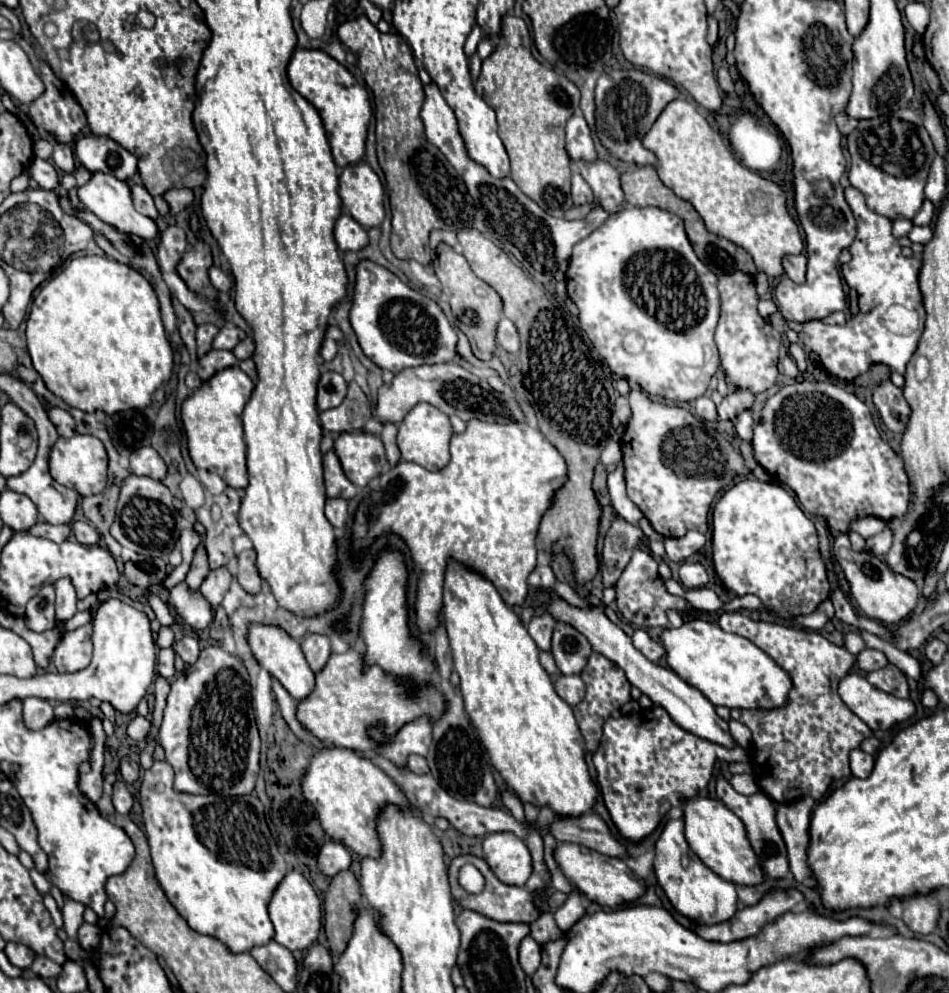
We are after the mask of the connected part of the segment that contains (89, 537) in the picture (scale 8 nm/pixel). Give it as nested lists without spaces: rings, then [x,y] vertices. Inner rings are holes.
[[[72,522],[70,524],[72,528],[72,534],[74,538],[80,542],[80,544],[96,544],[100,540],[100,534],[88,524],[88,522]]]

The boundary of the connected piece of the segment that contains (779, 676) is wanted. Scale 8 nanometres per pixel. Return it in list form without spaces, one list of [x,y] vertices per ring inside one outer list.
[[[692,620],[660,634],[668,666],[690,686],[702,690],[714,706],[728,708],[776,708],[786,702],[790,676],[750,640],[728,634],[720,626]]]

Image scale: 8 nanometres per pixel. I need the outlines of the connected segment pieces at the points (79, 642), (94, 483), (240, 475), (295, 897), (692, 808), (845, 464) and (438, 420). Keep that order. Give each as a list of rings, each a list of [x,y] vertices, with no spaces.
[[[92,624],[66,632],[62,642],[54,650],[54,666],[58,672],[78,672],[84,670],[92,660]]]
[[[74,434],[72,438],[60,436],[48,454],[48,468],[52,478],[70,490],[76,490],[80,496],[92,496],[104,490],[106,466],[108,466],[108,456],[104,444],[90,434]]]
[[[230,366],[202,382],[202,386],[194,390],[180,408],[182,424],[188,436],[188,454],[194,466],[218,474],[232,488],[246,488],[248,482],[242,410],[252,388],[254,382],[240,370],[240,366]]]
[[[288,872],[284,876],[284,880],[276,886],[276,890],[268,902],[268,914],[274,924],[274,940],[278,944],[282,944],[284,948],[288,948],[290,952],[306,950],[318,938],[320,918],[322,918],[320,900],[318,900],[314,888],[310,886],[310,882],[298,872]]]
[[[700,796],[686,798],[684,828],[686,828],[686,840],[694,850],[694,854],[724,880],[734,884],[750,884],[750,886],[756,886],[764,880],[762,868],[758,866],[754,852],[750,850],[750,842],[746,838],[742,820],[732,810],[728,810],[720,800],[700,798]]]
[[[796,382],[780,388],[762,408],[762,418],[754,426],[754,458],[780,484],[796,492],[798,502],[810,514],[828,518],[830,526],[848,532],[848,522],[862,516],[878,516],[882,520],[898,518],[908,508],[910,486],[902,466],[902,458],[880,438],[870,410],[852,392],[832,382]]]
[[[416,404],[398,424],[396,442],[402,452],[402,460],[416,462],[428,470],[440,470],[450,462],[450,438],[452,426],[448,422],[448,416],[430,404]]]

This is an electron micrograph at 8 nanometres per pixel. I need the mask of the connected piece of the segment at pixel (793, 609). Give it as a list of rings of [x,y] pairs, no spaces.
[[[740,480],[720,496],[712,512],[712,554],[716,574],[726,590],[738,596],[756,594],[766,608],[784,618],[792,614],[812,614],[830,594],[826,566],[818,550],[816,528],[798,508],[794,496],[780,484]]]

